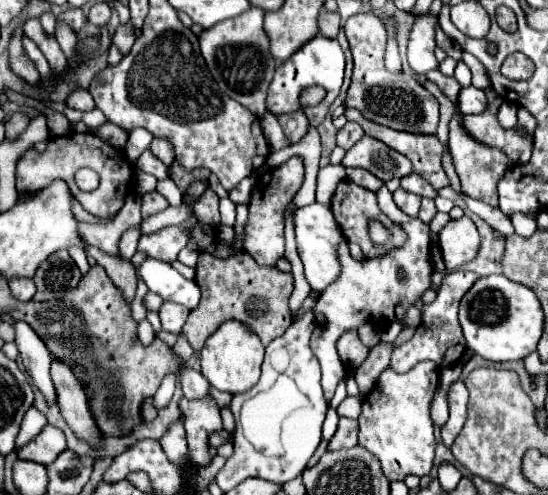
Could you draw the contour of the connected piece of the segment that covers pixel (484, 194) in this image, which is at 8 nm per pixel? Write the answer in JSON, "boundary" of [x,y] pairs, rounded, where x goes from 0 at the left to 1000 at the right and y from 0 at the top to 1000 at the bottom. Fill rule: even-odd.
{"boundary":[[[832,220],[832,228],[825,232],[821,248],[821,269],[818,269],[818,297],[821,297],[821,309],[825,309],[825,325],[828,325],[828,337],[832,337],[832,349],[839,358],[839,378],[843,378],[843,390],[861,398],[861,402],[876,402],[891,414],[901,414],[909,418],[909,366],[923,354],[927,337],[931,337],[931,325],[927,317],[920,313],[920,305],[909,305],[901,297],[887,297],[883,289],[869,285],[843,253],[843,228]]]}

